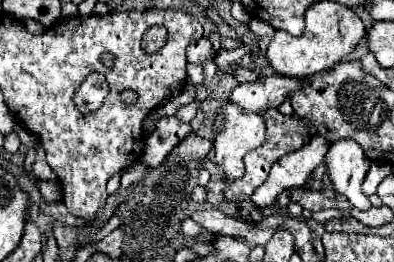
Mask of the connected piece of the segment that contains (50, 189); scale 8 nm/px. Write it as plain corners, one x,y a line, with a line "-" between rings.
38,180
38,188
40,188
40,194
42,194
48,202
58,202
58,200
60,200
60,192
58,192
58,186
56,186
54,182

